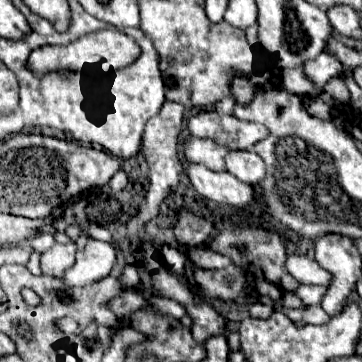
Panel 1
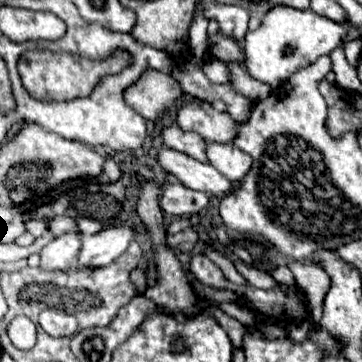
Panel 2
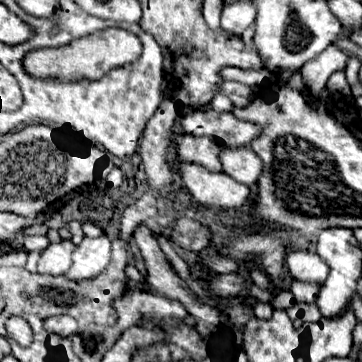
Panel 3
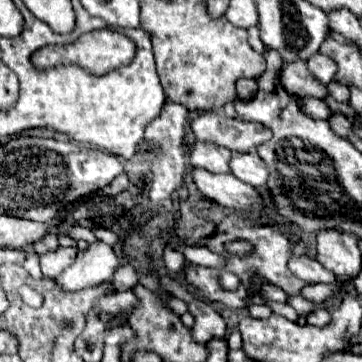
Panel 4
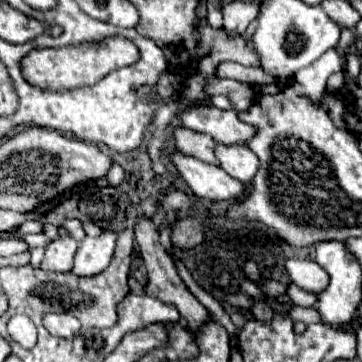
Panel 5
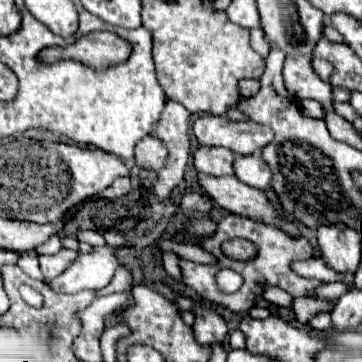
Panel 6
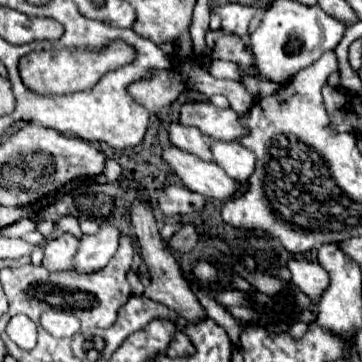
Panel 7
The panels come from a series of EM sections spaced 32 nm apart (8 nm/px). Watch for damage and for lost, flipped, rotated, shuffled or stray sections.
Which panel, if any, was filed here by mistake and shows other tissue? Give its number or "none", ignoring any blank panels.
none

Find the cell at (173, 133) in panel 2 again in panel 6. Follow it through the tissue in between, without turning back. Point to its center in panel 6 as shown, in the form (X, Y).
(216, 162)

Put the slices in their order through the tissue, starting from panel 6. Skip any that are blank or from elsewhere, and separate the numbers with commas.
6, 4, 1, 3, 5, 7, 2

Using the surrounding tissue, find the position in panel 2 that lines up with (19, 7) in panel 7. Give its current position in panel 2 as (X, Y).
(19, 2)

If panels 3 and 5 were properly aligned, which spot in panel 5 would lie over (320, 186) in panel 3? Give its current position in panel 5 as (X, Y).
(317, 191)

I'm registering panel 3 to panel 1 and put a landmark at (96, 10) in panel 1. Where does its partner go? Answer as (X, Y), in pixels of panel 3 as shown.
(96, 7)

